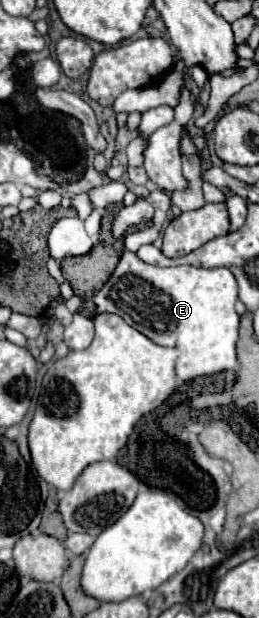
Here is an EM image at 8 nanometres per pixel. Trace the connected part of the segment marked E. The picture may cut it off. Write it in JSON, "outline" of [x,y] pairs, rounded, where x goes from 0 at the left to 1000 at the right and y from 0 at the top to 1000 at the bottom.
{"outline":[[[486,405],[417,450],[417,456],[363,476],[371,508],[432,505],[463,508],[502,528],[587,547],[602,557],[625,560],[672,560],[695,566],[687,576],[687,612],[734,615],[757,608],[811,608],[857,599],[911,599],[911,550],[919,550],[919,524],[927,511],[903,502],[903,492],[919,485],[919,463],[903,443],[849,430],[849,434],[764,434],[764,430],[680,430],[680,434],[618,434],[579,430],[556,421],[525,417],[525,408]]]}

